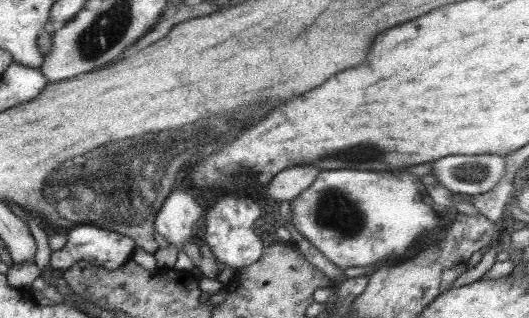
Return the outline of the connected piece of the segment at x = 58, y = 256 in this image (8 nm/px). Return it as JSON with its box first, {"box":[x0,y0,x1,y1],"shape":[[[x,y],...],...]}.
{"box":[49,225,135,273],"shape":[[[80,225],[71,228],[66,234],[63,246],[50,253],[49,264],[52,268],[58,269],[59,273],[65,271],[70,265],[76,264],[78,260],[86,260],[88,263],[104,267],[104,269],[114,269],[132,258],[135,247],[133,240],[128,236],[90,225]]]}

